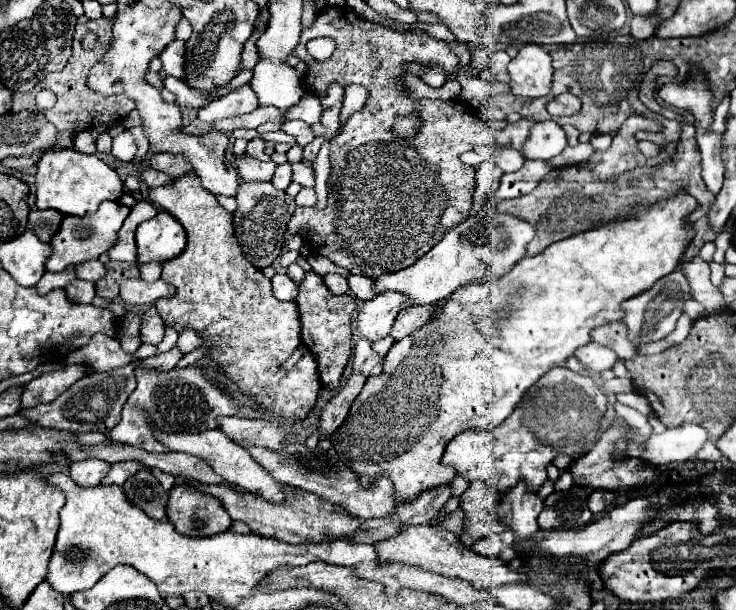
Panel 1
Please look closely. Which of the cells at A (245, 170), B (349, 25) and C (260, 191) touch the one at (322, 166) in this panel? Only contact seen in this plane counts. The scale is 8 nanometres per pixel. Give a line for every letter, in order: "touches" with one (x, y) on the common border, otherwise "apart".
A: apart
B: touches (327, 178)
C: apart

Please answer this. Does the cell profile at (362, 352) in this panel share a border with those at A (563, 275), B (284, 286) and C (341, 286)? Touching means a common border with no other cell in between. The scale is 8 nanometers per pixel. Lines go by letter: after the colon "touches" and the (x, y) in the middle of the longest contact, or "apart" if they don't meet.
A: touches (381, 372)
B: apart
C: apart

